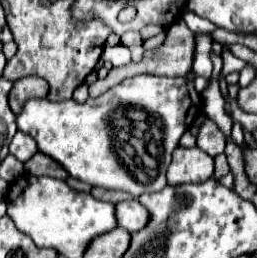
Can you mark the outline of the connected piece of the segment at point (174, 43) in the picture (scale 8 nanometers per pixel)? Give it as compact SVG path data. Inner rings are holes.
M179 19L179 23L175 23L173 27L167 29L167 39L159 49L145 53L141 63L129 63L127 67L119 67L119 69L113 67L105 79L99 79L93 85L89 85L89 95L99 97L105 91L109 91L113 85L117 85L119 81L127 79L127 77L133 77L137 73L153 73L153 75L167 75L167 77L187 77L191 73L191 67L193 67L193 55L195 55L195 35Z

